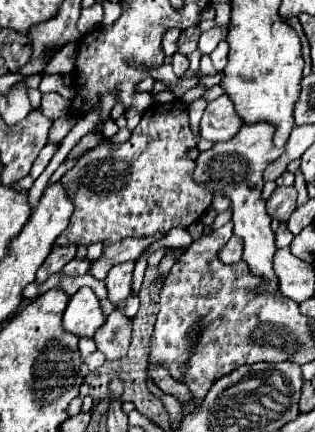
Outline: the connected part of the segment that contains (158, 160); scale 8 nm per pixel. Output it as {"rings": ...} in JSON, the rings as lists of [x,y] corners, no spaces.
{"rings":[[[173,99],[167,105],[155,103],[149,107],[129,141],[119,145],[103,141],[85,153],[61,179],[69,185],[75,211],[57,245],[101,241],[107,247],[125,237],[151,237],[199,221],[211,205],[211,191],[193,181],[195,161],[187,157],[187,151],[197,147],[199,139],[191,131],[183,101]]]}

